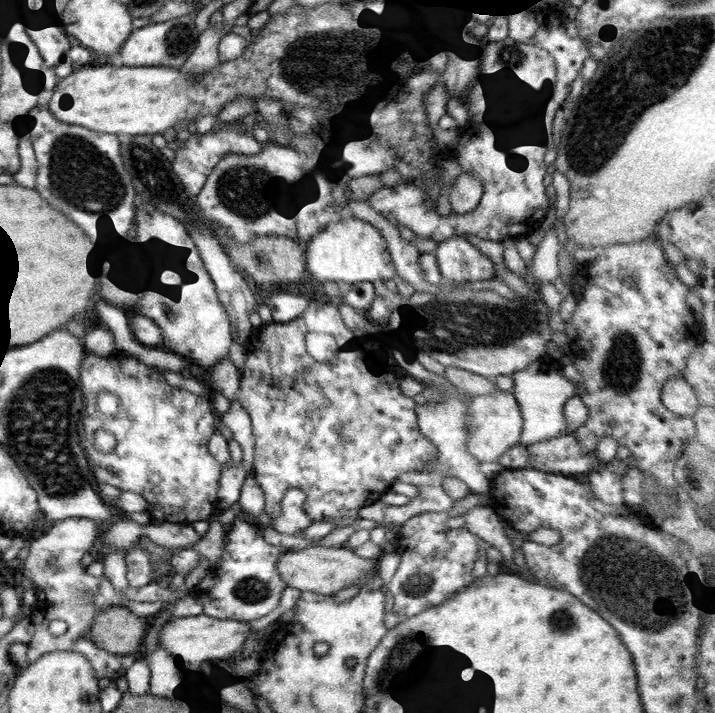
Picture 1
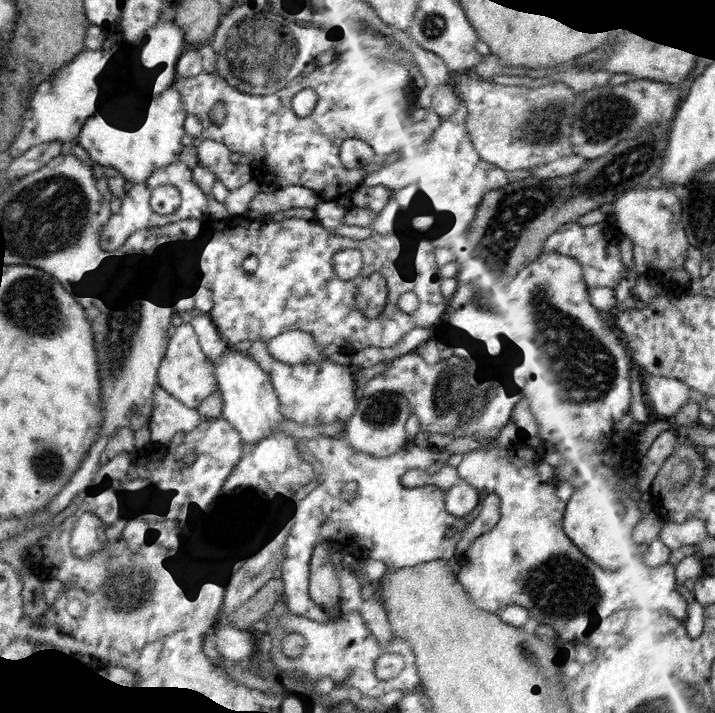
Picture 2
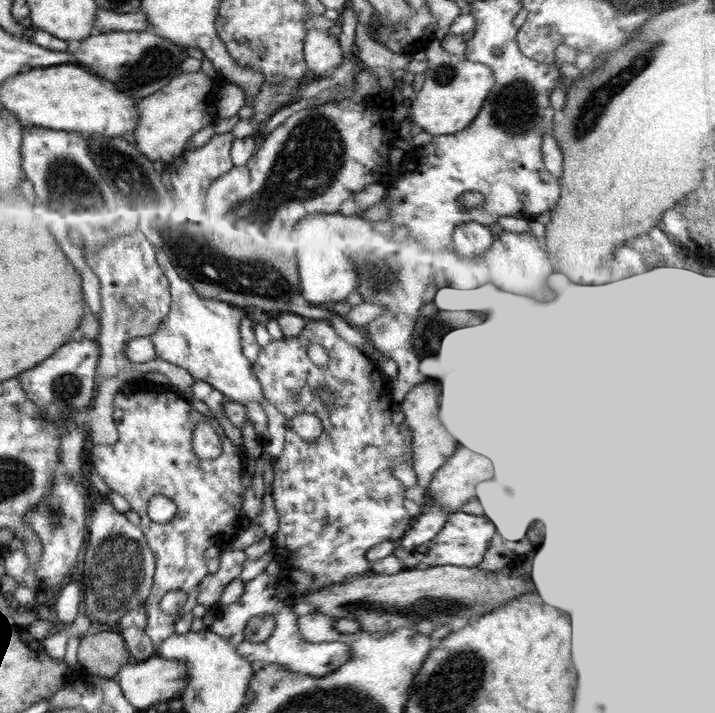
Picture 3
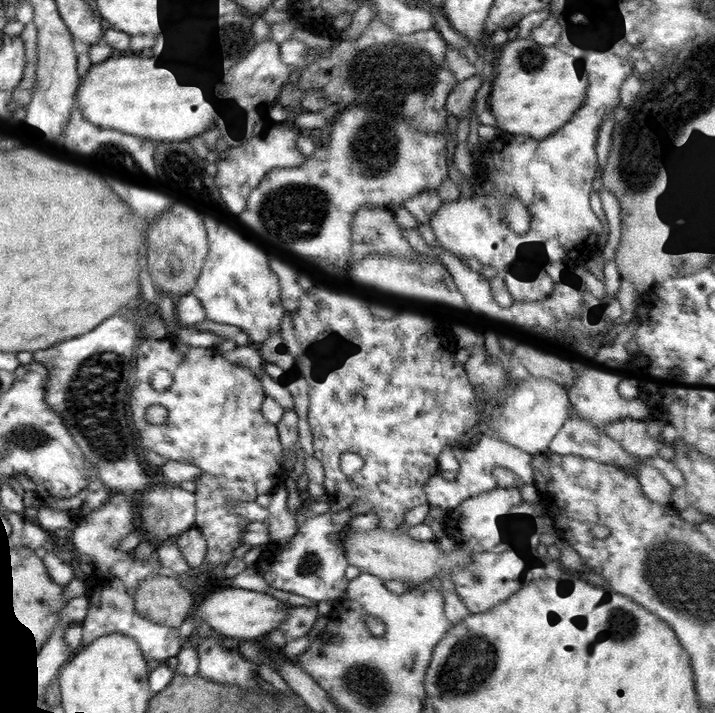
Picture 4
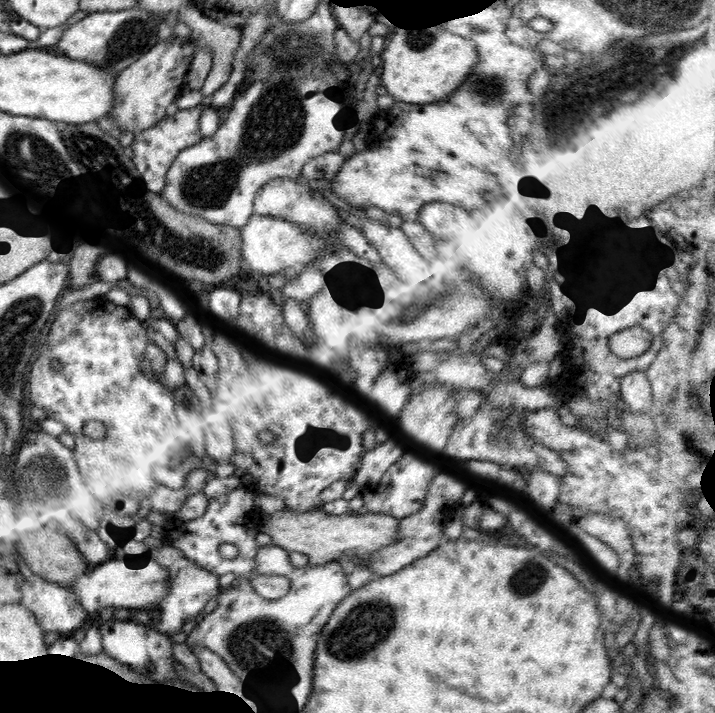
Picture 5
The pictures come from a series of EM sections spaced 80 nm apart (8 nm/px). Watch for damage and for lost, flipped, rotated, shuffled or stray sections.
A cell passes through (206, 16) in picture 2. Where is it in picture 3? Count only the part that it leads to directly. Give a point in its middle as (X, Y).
(103, 654)

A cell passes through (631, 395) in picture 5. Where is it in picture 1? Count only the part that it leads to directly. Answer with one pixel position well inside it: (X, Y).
(678, 397)

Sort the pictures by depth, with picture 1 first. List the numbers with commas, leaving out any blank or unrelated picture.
1, 4, 5, 3, 2

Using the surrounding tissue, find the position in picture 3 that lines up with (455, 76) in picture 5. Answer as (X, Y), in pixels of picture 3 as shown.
(483, 100)

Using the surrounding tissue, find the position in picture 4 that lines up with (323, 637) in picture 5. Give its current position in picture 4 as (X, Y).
(428, 679)

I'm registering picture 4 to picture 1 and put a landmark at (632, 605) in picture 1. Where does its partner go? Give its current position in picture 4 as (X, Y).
(690, 604)

